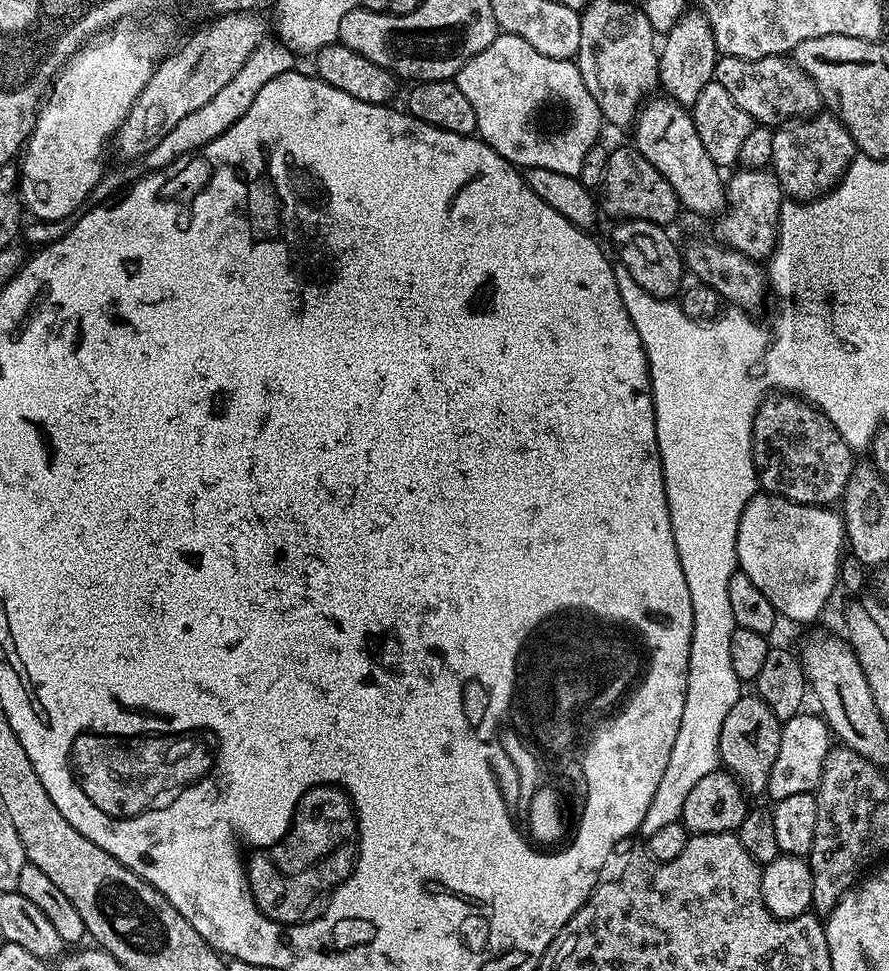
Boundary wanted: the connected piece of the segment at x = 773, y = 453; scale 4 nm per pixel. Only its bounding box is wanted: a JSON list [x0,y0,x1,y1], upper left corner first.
[752,394,853,506]

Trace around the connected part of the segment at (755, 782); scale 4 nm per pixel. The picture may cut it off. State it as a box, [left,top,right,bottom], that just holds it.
[720,694,782,793]

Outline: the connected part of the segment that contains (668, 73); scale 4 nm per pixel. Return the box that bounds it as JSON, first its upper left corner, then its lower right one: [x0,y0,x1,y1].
[659,10,718,106]

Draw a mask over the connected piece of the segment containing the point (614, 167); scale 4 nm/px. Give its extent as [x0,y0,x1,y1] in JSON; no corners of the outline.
[598,147,680,226]

